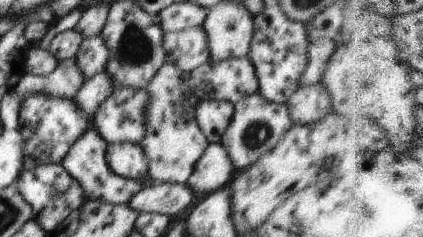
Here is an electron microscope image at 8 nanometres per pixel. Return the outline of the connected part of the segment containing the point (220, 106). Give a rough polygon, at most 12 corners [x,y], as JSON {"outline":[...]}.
{"outline":[[199,101],[196,120],[210,143],[229,129],[235,105]]}

